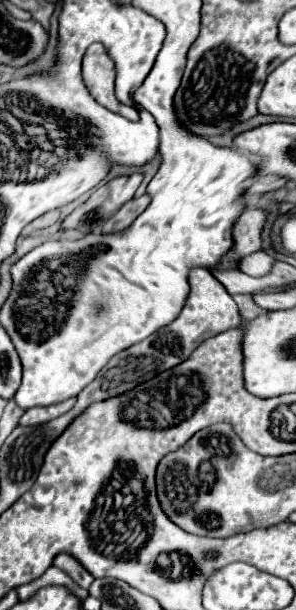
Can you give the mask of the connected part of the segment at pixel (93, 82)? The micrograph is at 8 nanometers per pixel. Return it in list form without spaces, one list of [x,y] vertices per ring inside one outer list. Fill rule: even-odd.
[[[93,43],[83,57],[83,83],[91,97],[113,113],[119,113],[131,121],[139,119],[139,111],[123,105],[115,97],[115,63],[101,43]]]

